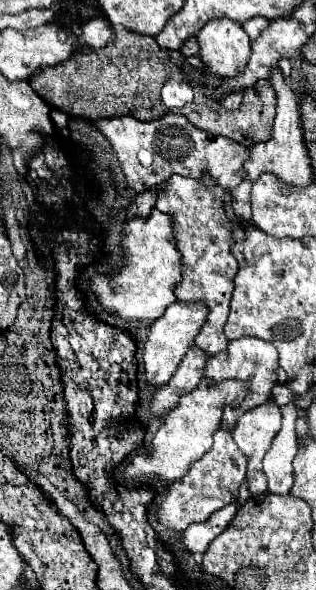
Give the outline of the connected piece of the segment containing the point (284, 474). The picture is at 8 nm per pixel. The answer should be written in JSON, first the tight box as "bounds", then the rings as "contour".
{"bounds":[263,401,299,495],"contour":[[[295,401],[281,407],[283,415],[281,431],[277,433],[277,437],[271,443],[271,449],[263,457],[263,473],[267,475],[269,493],[287,495],[293,485],[291,461],[297,453],[297,431],[295,431],[295,419],[299,417],[297,411],[299,407],[295,405]]]}

